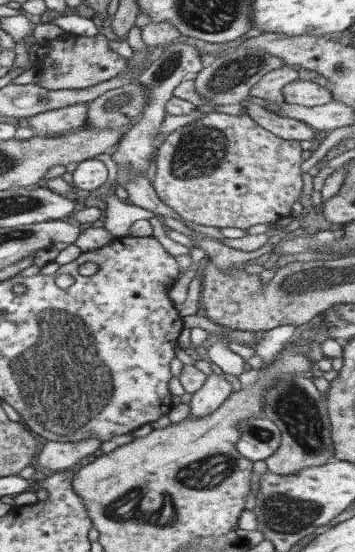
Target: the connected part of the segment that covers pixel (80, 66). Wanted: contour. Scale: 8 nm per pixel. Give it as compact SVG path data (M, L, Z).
M67 34L57 40L50 40L50 52L36 62L40 75L39 85L46 90L70 90L88 88L108 80L126 70L128 60L116 54L109 47L110 36L98 35L94 38Z

